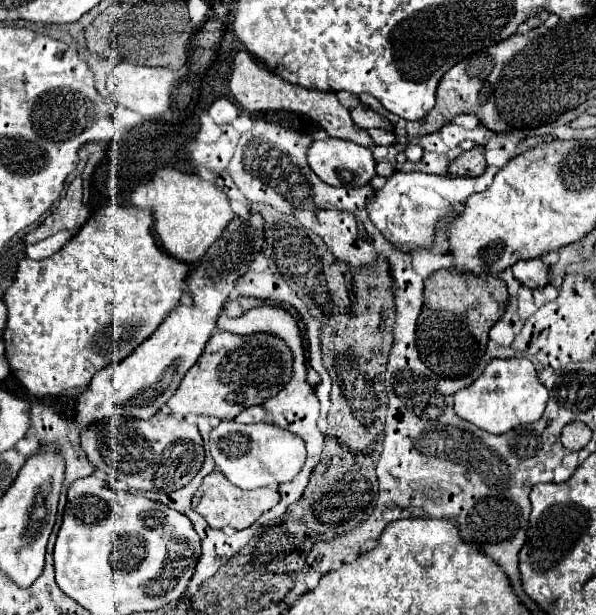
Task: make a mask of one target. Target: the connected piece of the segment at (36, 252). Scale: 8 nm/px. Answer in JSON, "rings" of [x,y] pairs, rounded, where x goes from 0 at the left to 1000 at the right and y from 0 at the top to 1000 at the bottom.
{"rings":[[[133,372],[102,376],[102,379],[82,385],[82,389],[72,389],[72,392],[65,392],[65,395],[59,395],[59,398],[45,398],[45,402],[42,402],[42,418],[59,421],[59,424],[79,421],[79,418],[86,418],[89,411],[96,411],[99,405],[106,405],[106,402],[122,389],[122,382],[126,382],[129,376],[133,376]]]}

